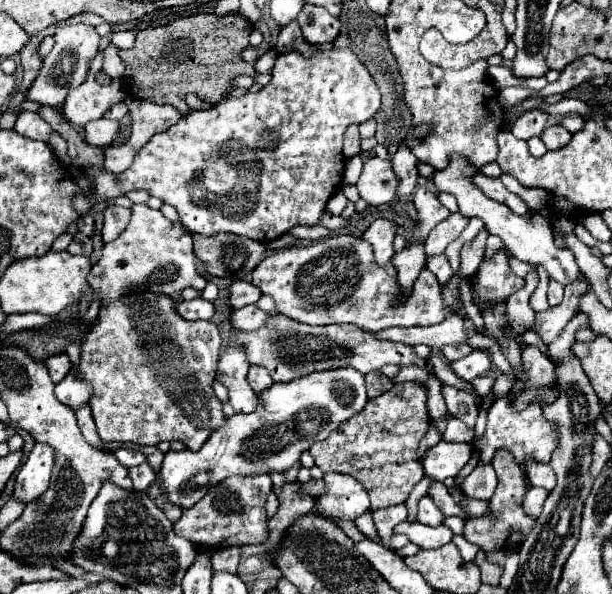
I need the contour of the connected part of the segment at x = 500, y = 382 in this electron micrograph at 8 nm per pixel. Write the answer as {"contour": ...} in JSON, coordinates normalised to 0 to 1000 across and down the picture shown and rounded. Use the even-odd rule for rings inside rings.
{"contour":[[[817,631],[817,635],[810,638],[807,652],[804,652],[807,675],[810,675],[810,672],[817,672],[820,665],[830,665],[830,658],[833,658],[833,655],[837,655],[837,648],[840,648],[840,641],[843,641],[843,631]]]}

